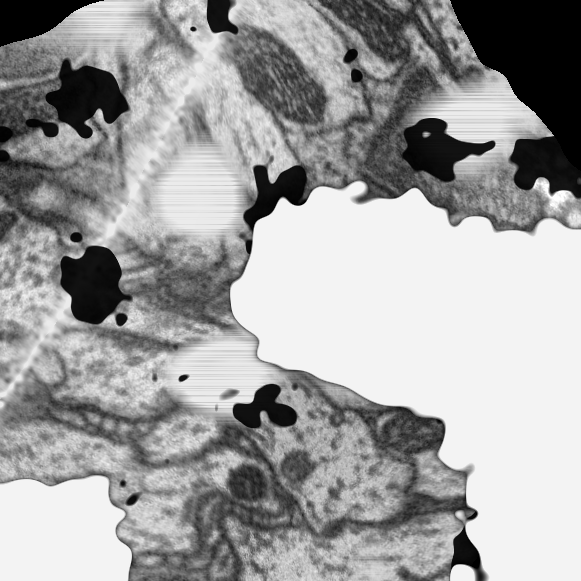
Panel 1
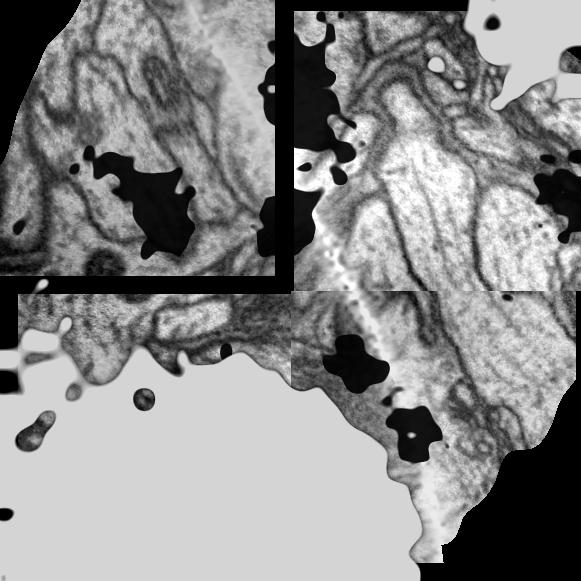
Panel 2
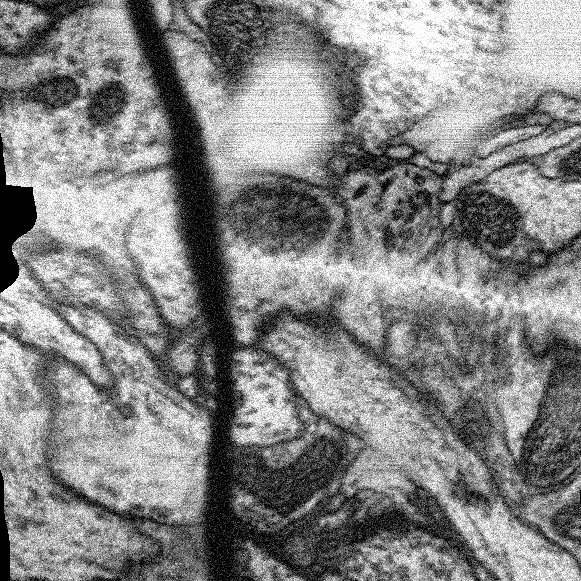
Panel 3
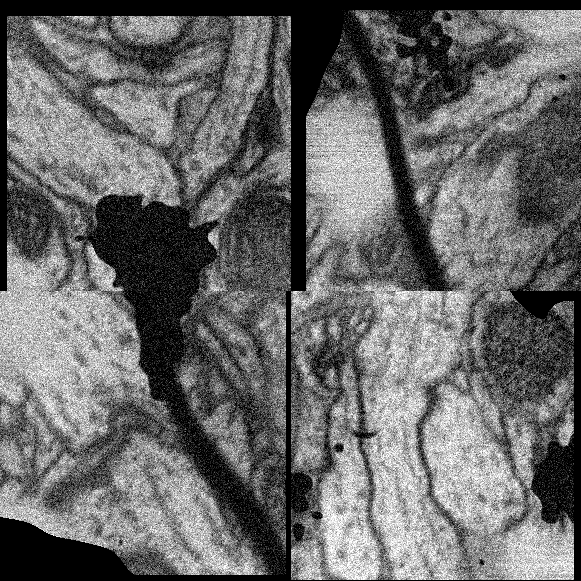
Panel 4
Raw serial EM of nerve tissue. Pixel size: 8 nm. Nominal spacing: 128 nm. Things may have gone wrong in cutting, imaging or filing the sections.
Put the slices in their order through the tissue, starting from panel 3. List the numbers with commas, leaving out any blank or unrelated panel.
3, 1, 4, 2

